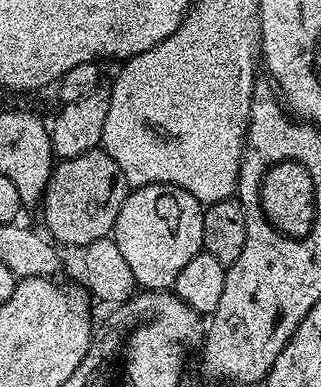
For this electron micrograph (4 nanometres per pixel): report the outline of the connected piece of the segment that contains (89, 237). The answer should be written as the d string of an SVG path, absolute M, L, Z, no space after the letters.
M103 147L86 151L74 159L63 159L53 168L52 178L44 188L43 228L47 236L61 246L83 247L94 243L111 234L129 192L129 183L118 163Z

